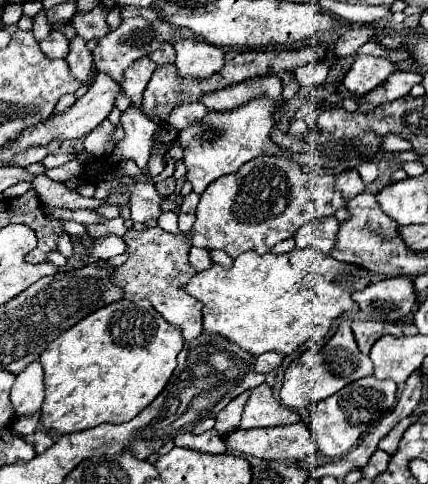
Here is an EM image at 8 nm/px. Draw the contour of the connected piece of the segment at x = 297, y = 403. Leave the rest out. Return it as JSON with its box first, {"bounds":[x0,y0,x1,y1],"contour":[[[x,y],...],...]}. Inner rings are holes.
{"bounds":[280,321,374,411],"contour":[[[342,321],[338,331],[330,337],[330,341],[320,351],[304,351],[298,359],[294,359],[288,365],[288,369],[284,373],[282,389],[280,389],[280,399],[286,407],[300,411],[308,405],[314,405],[314,403],[334,395],[348,383],[358,381],[368,375],[374,375],[374,365],[372,365],[370,357],[358,349],[354,333],[350,329],[350,321]]]}

